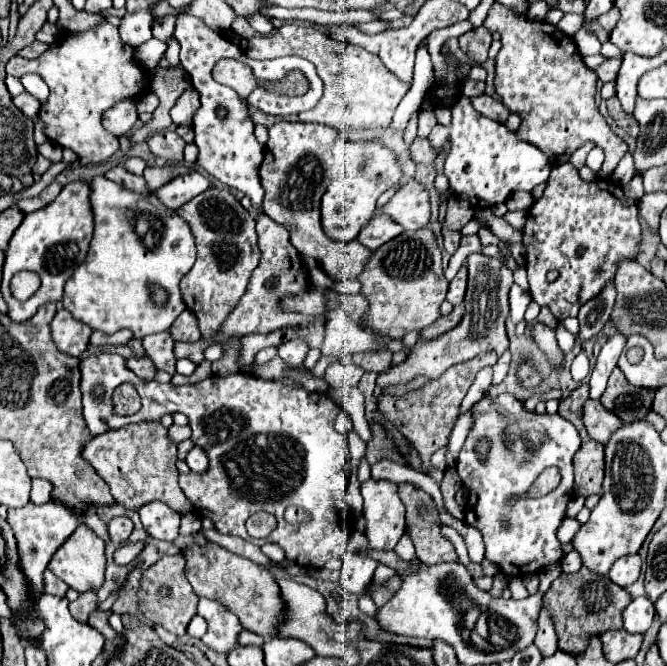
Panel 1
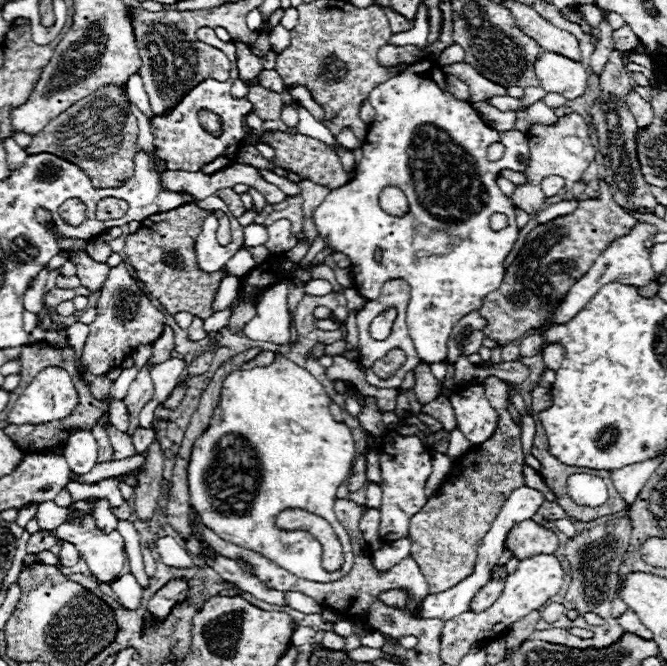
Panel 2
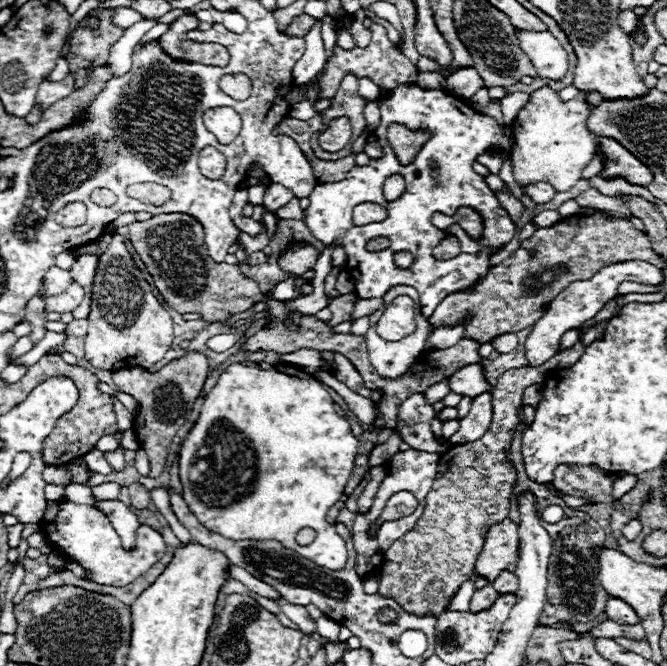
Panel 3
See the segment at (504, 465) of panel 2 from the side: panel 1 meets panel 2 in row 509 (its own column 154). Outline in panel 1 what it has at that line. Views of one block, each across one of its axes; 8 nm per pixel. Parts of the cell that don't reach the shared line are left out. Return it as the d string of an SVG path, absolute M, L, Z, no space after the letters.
M160 422L130 424L126 428L94 436L84 444L82 458L86 458L86 462L92 464L92 468L106 480L114 500L124 508L140 510L140 506L160 500L178 514L194 512L194 504L184 498L184 492L178 486L176 444L168 440L166 428L162 428Z

